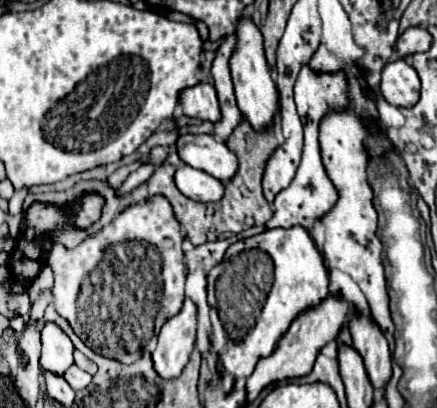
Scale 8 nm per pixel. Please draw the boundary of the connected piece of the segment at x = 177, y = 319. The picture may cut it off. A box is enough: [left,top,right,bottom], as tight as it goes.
[153,298,197,380]

